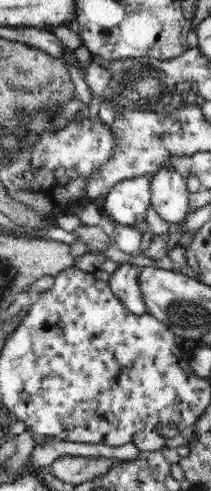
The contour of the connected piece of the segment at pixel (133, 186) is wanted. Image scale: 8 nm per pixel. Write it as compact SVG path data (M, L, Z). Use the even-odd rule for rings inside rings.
M150 177L118 182L104 198L104 214L115 224L134 226L146 220L150 200Z

